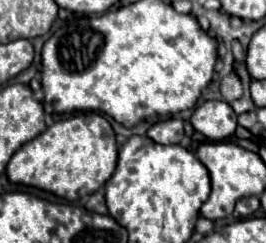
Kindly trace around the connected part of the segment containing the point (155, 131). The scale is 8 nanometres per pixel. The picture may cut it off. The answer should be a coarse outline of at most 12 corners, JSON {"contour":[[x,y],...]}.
{"contour":[[159,121],[147,137],[161,145],[183,141],[183,121]]}

